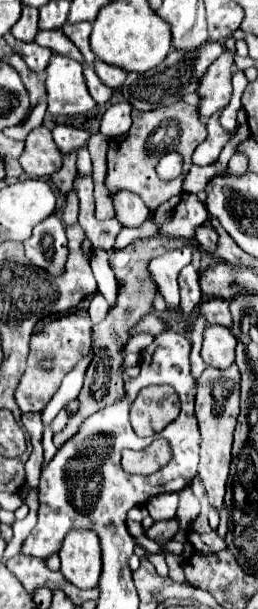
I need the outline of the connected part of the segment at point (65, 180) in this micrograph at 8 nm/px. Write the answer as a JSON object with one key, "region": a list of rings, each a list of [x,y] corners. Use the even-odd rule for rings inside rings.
{"region":[[[77,152],[65,156],[61,170],[51,176],[51,182],[57,186],[57,190],[59,190],[61,194],[67,194],[67,192],[73,188],[73,180],[75,180],[75,176],[77,176],[75,158],[77,158]]]}

